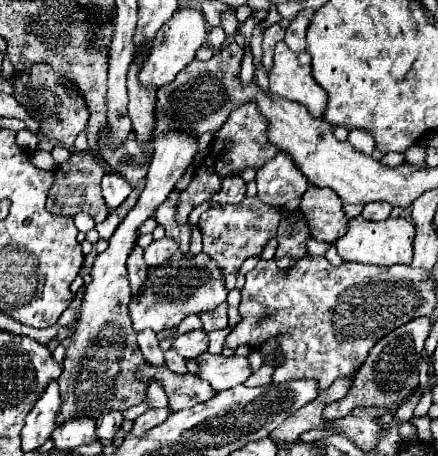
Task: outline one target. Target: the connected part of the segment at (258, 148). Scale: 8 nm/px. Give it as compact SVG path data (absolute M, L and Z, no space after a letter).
M254 100L238 106L230 114L226 124L218 130L216 140L212 144L212 150L204 158L204 162L198 166L190 186L184 192L180 192L180 224L188 222L188 214L192 212L192 208L200 206L204 200L208 200L212 194L216 194L220 190L220 184L224 180L222 176L238 174L242 168L248 168L248 166L260 168L260 164L268 162L272 156L276 156L278 150L276 150L274 144L268 142L266 128L268 128L268 120L258 112Z

